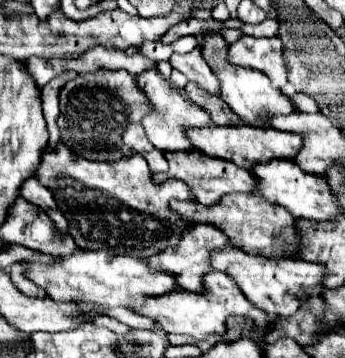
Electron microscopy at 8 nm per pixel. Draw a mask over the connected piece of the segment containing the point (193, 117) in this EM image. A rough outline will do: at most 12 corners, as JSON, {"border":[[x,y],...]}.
{"border":[[157,68],[137,74],[153,110],[143,128],[155,148],[193,148],[185,130],[209,114]]}

